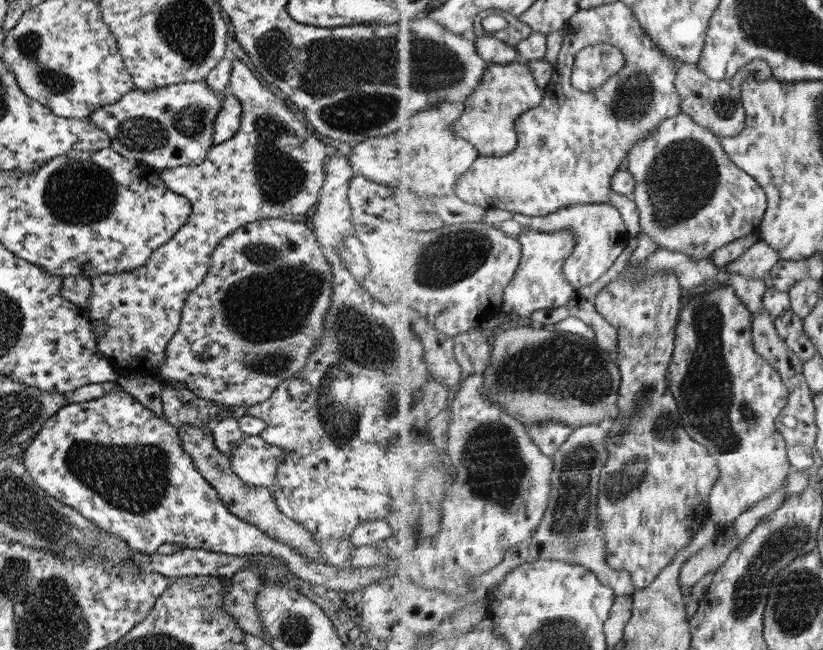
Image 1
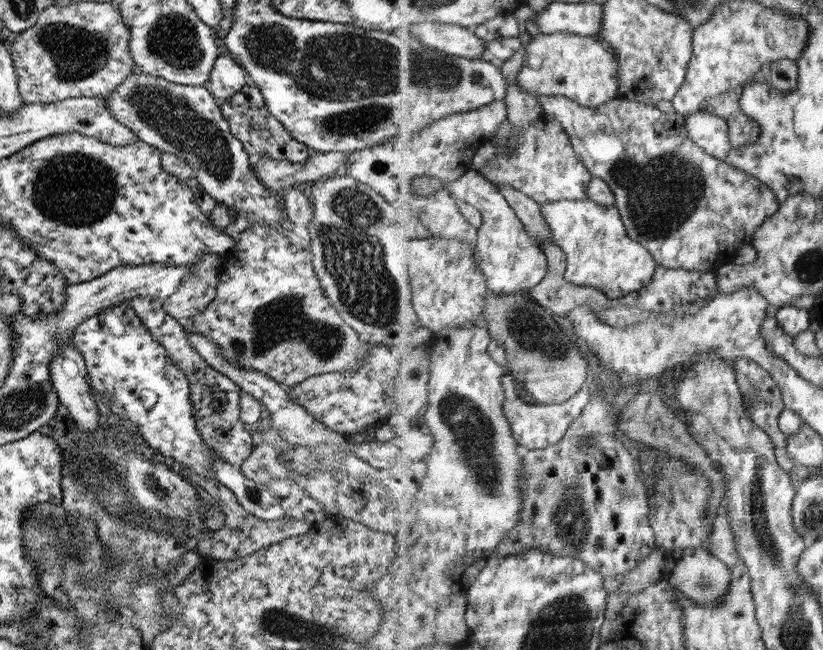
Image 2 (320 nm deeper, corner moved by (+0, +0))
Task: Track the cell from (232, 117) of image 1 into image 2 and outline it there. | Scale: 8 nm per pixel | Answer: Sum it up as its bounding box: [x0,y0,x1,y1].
[208,55,247,104]

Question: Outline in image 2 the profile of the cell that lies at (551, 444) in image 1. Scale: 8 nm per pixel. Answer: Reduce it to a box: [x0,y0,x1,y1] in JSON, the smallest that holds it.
[502,371,591,451]

